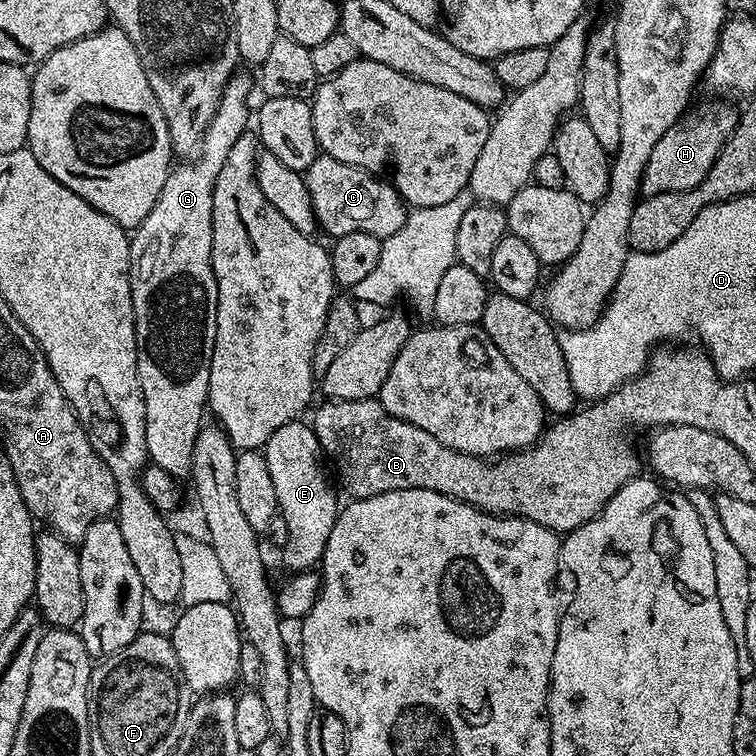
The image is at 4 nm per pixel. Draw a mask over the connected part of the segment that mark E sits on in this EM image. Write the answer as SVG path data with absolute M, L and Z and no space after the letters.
M297 418L286 422L286 426L278 426L278 430L274 430L274 434L270 434L270 438L264 443L262 449L266 458L266 466L270 466L270 479L274 482L274 494L278 494L278 515L288 520L289 540L282 547L282 553L284 553L285 566L292 568L288 570L293 573L315 569L324 559L326 542L330 542L330 530L334 530L338 511L337 489L334 484L334 489L332 489L332 484L328 481L323 466L320 465L320 460L322 461L320 443L314 434L311 423L304 421L303 424L302 421L303 419Z

